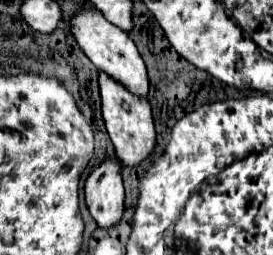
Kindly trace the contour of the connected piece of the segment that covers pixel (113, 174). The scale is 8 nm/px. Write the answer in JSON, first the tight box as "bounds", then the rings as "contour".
{"bounds":[86,157,124,227],"contour":[[[116,157],[104,159],[86,179],[86,205],[100,227],[112,227],[124,213],[122,163]]]}

